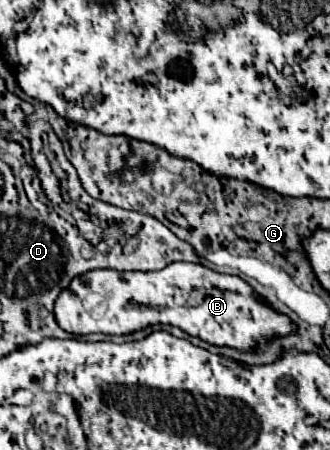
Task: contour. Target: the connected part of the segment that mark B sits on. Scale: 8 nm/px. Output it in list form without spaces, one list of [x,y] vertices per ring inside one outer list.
[[[173,262],[157,272],[89,270],[75,276],[69,288],[59,294],[53,314],[59,328],[75,336],[91,332],[119,336],[151,324],[173,324],[209,344],[231,346],[243,352],[251,350],[259,338],[291,334],[295,330],[287,316],[263,306],[255,290],[239,276],[219,274],[193,262]]]

